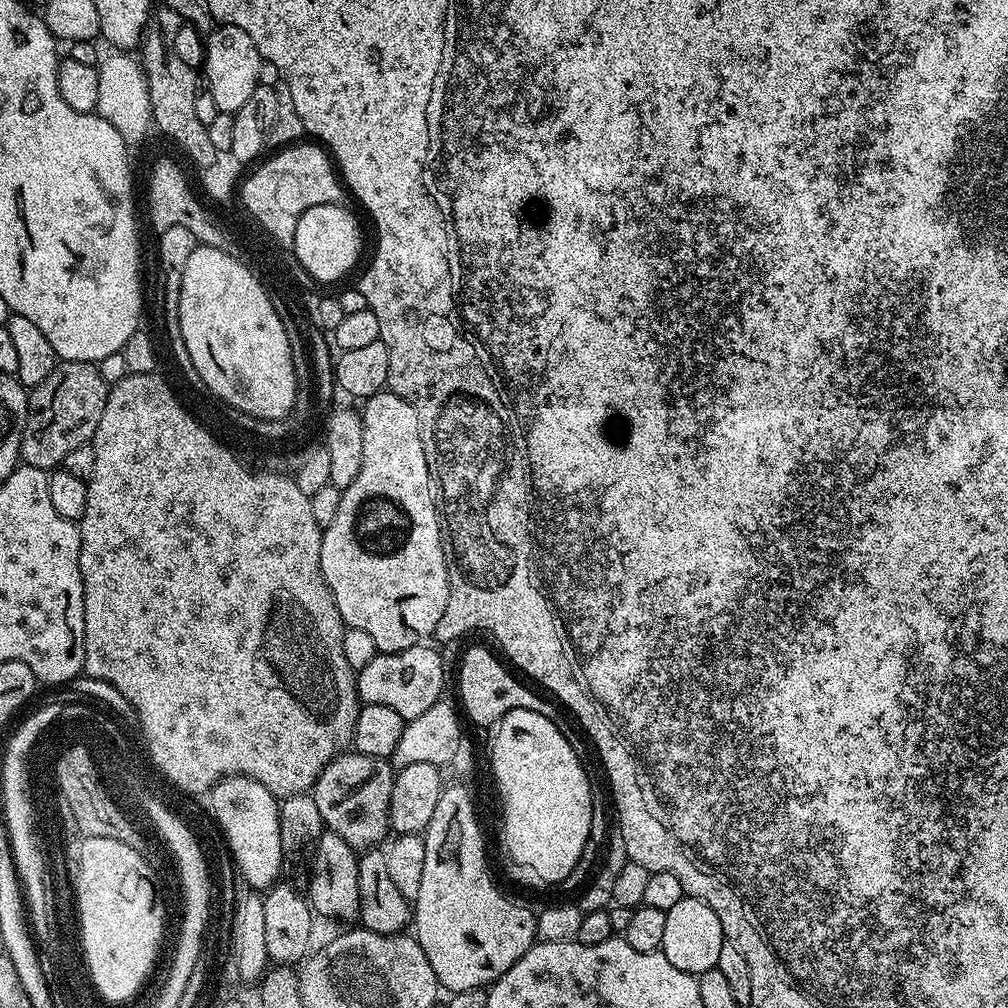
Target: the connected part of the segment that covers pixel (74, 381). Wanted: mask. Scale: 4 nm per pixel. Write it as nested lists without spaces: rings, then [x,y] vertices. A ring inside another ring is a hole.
[[[86,360],[57,362],[43,382],[28,392],[28,417],[20,447],[21,461],[45,470],[61,467],[66,456],[89,443],[98,430],[102,410],[106,410],[109,387],[95,363]]]

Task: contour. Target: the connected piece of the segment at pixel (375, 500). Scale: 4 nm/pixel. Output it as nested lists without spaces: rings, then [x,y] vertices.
[[[390,391],[380,392],[377,396],[369,396],[362,404],[362,470],[358,470],[358,478],[350,482],[350,486],[342,489],[342,502],[338,502],[338,511],[334,514],[334,522],[323,529],[322,554],[320,555],[320,569],[326,578],[328,588],[332,592],[334,602],[338,606],[338,614],[349,629],[357,628],[365,632],[372,639],[377,653],[401,652],[413,648],[415,644],[423,644],[433,635],[438,626],[438,618],[442,618],[442,610],[446,610],[448,597],[448,561],[446,559],[446,545],[442,539],[442,521],[438,515],[438,504],[434,499],[434,484],[430,479],[426,454],[420,437],[418,414],[414,414],[414,406],[400,396]]]

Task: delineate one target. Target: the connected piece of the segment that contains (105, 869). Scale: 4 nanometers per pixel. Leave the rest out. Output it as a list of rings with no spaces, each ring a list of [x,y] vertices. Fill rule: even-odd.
[[[80,836],[79,839],[77,839],[77,844],[72,844],[70,846],[67,845],[66,848],[66,871],[70,877],[70,888],[74,891],[79,892],[80,894],[80,908],[82,909],[82,942],[88,943],[88,965],[86,965],[86,972],[87,975],[90,977],[90,984],[95,991],[100,993],[101,1001],[108,1002],[108,1000],[113,1000],[114,1003],[120,1004],[123,1002],[123,1000],[128,1000],[131,998],[132,995],[135,994],[136,991],[139,990],[140,987],[144,984],[144,979],[147,978],[148,975],[152,972],[152,967],[156,964],[156,951],[160,948],[160,939],[165,939],[166,936],[166,911],[163,910],[161,907],[152,907],[152,895],[150,892],[152,891],[152,880],[153,872],[151,870],[150,865],[147,864],[147,862],[144,860],[142,854],[136,853],[134,849],[130,847],[129,844],[126,842],[118,842],[114,838],[94,838],[93,836]]]

